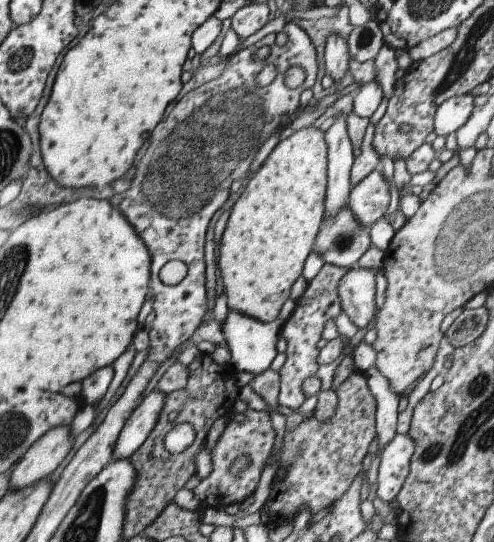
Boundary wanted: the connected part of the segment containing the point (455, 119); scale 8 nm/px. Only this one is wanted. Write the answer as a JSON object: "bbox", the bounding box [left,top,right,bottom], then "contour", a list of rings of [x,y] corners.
{"bbox":[433,93,473,136],"contour":[[[471,93],[454,96],[444,100],[435,111],[433,117],[433,132],[437,136],[447,136],[463,126],[473,109],[473,95]]]}

